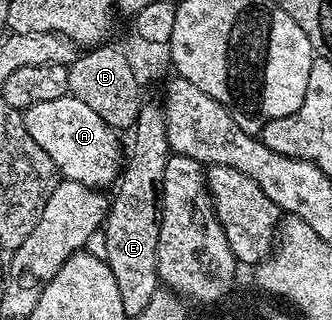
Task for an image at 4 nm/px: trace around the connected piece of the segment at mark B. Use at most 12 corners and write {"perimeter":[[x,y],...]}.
{"perimeter":[[107,42],[68,66],[69,95],[110,128],[144,103],[129,55]]}

